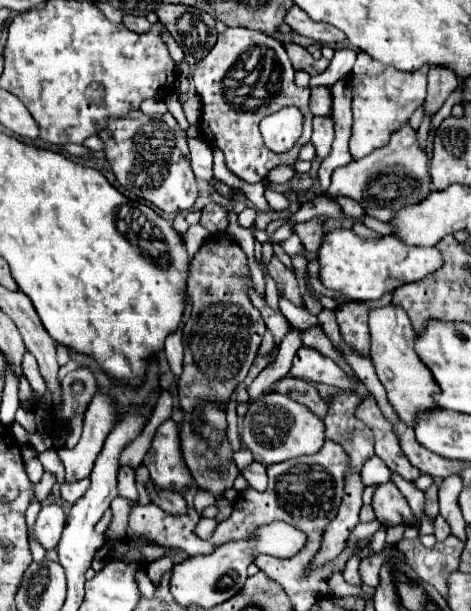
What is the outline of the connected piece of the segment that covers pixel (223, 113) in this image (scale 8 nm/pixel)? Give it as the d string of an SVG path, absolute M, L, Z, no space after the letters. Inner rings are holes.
M227 28L219 34L217 44L211 48L211 52L197 64L193 72L197 94L201 96L202 114L200 130L205 140L210 140L209 146L221 148L225 154L227 168L237 174L241 180L255 184L261 182L261 178L279 164L293 164L303 144L311 138L311 120L313 114L309 110L309 88L297 88L293 82L295 68L291 66L287 52L283 44L259 30L251 28ZM251 46L261 48L261 64L253 68L233 68L243 54L251 50ZM251 74L257 74L257 78L251 78ZM285 106L297 106L305 116L305 130L303 130L303 144L295 144L285 154L271 152L261 134L259 134L259 122L263 116L269 116L271 112L277 112Z

